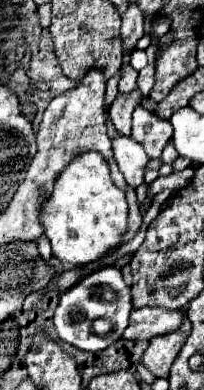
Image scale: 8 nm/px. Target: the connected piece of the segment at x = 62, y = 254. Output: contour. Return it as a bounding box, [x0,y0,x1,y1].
[39,151,127,265]

